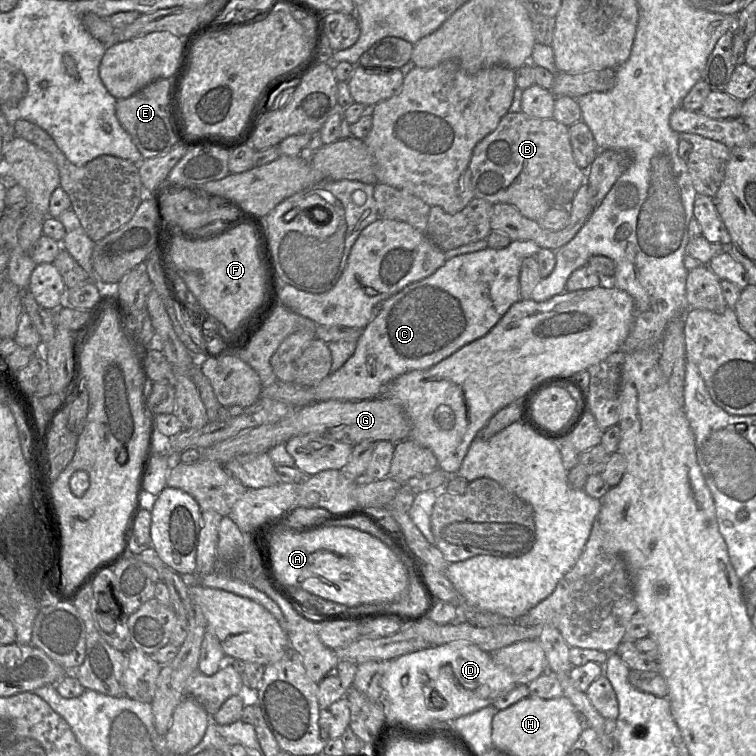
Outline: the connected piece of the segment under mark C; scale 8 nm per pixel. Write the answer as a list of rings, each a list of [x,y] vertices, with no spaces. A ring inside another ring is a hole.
[[[515,240],[503,249],[487,247],[447,259],[430,276],[407,285],[378,305],[374,317],[362,329],[351,357],[319,383],[304,387],[311,390],[315,401],[372,399],[379,397],[383,387],[397,377],[438,364],[463,346],[485,336],[510,306],[520,300],[519,275],[522,261],[527,257],[535,257],[540,249],[532,241]]]

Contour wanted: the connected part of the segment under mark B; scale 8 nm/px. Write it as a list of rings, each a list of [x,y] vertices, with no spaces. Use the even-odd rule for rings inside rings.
[[[508,112],[497,127],[479,141],[470,158],[474,196],[490,204],[513,205],[526,218],[539,221],[552,208],[568,208],[579,187],[586,183],[586,171],[577,166],[569,138],[569,127],[553,118],[531,117],[524,112]]]

